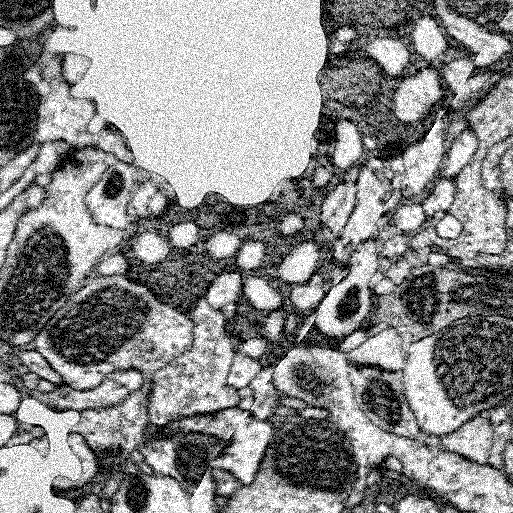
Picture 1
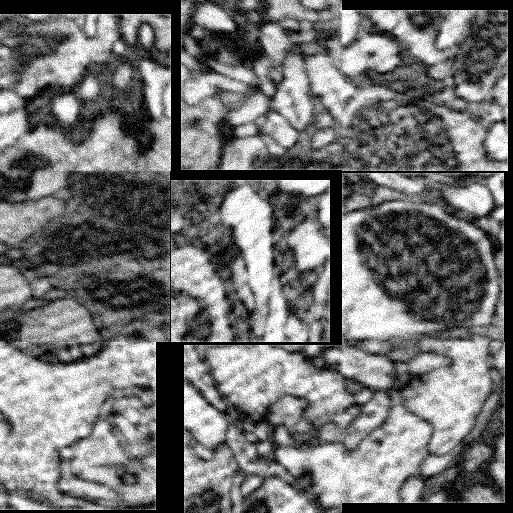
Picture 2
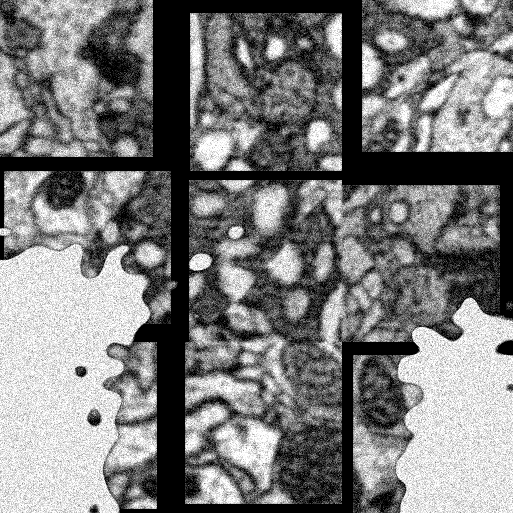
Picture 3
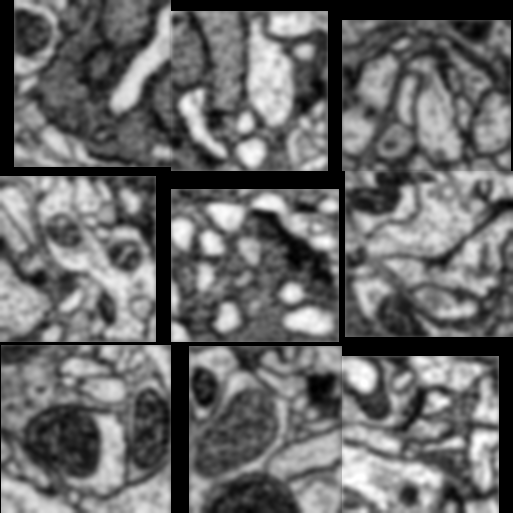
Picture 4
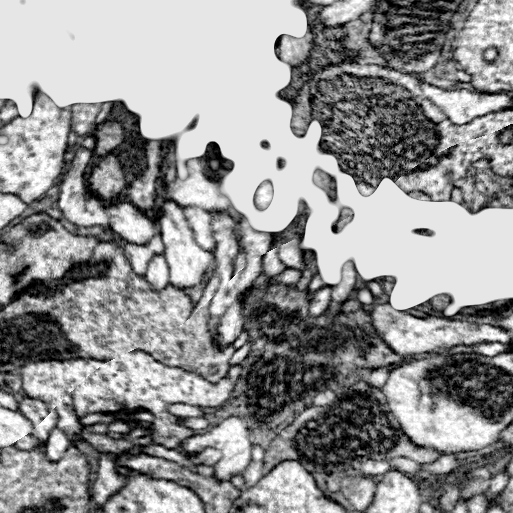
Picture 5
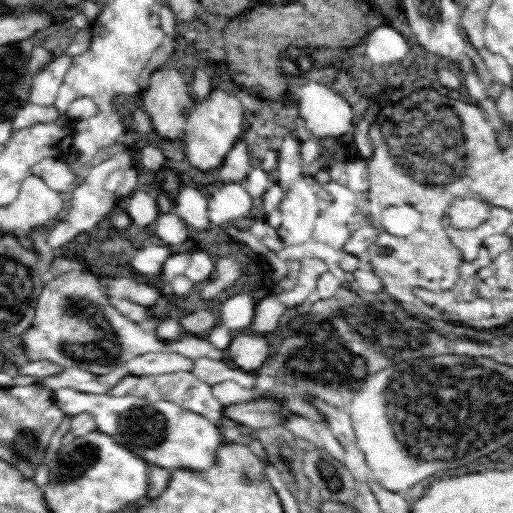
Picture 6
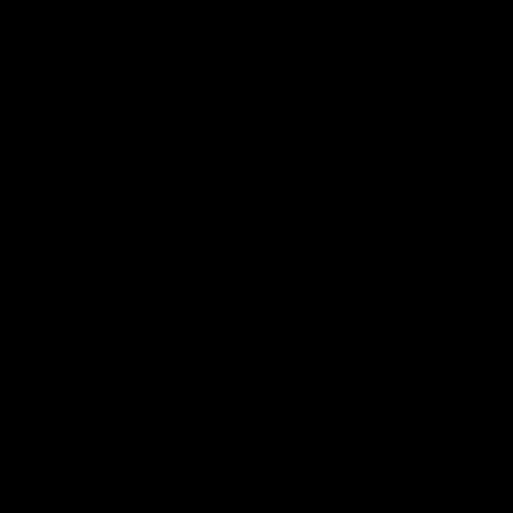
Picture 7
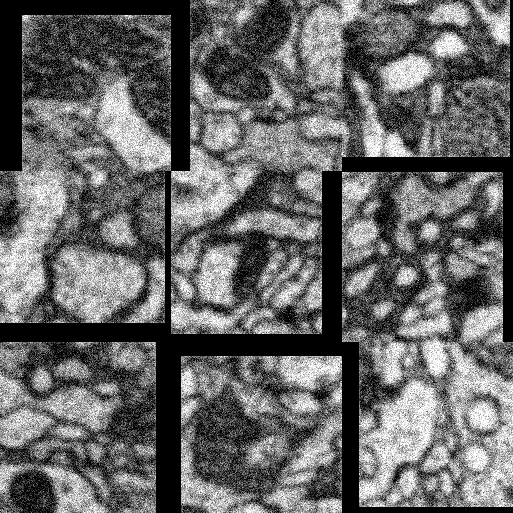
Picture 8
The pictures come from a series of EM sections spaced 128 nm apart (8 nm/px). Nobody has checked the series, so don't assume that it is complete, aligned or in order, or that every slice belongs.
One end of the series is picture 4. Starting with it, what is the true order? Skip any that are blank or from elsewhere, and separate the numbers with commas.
4, 3, 1, 6, 8, 2, 5

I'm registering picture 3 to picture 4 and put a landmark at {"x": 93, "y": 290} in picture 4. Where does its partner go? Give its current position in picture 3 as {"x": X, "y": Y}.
{"x": 365, "y": 224}

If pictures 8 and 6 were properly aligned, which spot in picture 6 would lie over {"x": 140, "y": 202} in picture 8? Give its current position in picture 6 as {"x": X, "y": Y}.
{"x": 231, "y": 27}

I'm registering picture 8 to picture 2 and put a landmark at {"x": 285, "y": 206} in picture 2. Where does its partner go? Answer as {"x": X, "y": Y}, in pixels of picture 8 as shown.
{"x": 385, "y": 23}

